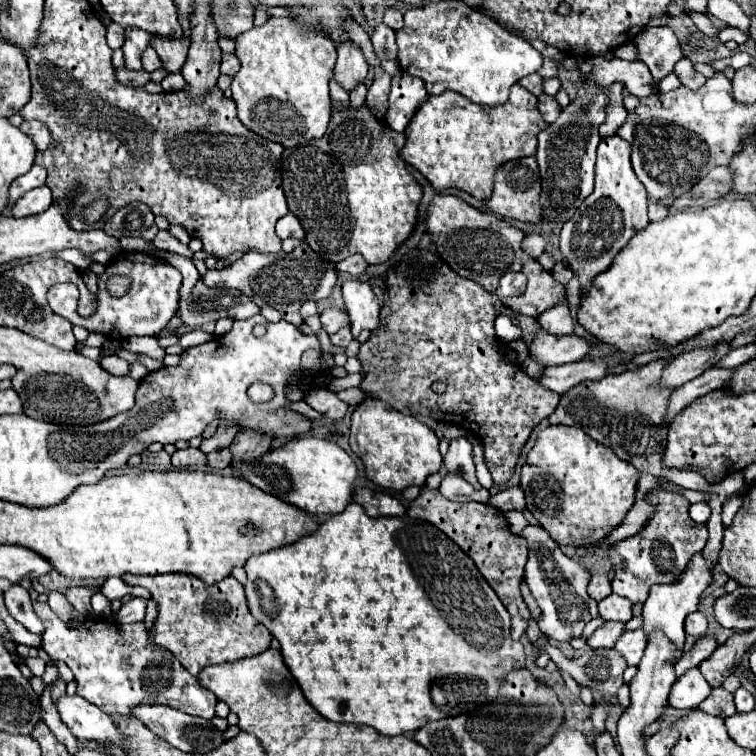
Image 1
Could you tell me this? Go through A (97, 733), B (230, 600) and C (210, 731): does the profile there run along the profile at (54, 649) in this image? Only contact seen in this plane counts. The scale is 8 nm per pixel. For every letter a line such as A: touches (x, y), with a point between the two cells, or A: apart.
A: touches (95, 705)
B: touches (173, 656)
C: touches (172, 707)

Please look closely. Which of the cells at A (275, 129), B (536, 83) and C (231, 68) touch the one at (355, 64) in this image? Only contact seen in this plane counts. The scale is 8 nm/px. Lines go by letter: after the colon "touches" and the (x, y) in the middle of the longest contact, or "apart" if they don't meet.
A: touches (336, 59)
B: apart
C: apart

